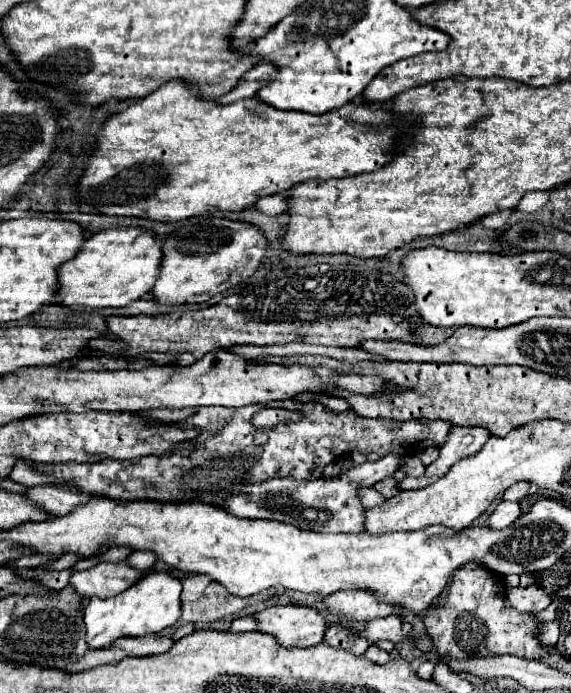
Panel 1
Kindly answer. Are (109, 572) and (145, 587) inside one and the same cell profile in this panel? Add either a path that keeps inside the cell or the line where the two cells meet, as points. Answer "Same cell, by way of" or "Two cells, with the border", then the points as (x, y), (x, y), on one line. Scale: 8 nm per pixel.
Two cells, with the border (86, 602), (95, 597), (106, 599), (121, 594), (124, 590), (128, 590), (130, 586), (133, 586), (139, 580), (139, 577), (145, 574), (145, 571)

